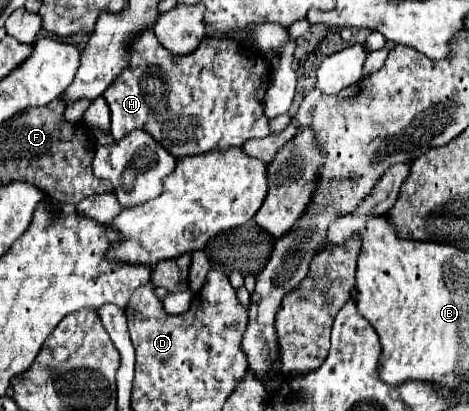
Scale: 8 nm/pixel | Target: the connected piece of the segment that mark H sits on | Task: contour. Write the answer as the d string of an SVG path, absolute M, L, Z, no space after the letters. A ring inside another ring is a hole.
M151 29L143 31L131 45L131 61L127 71L123 71L119 79L103 93L111 109L111 135L115 139L123 139L131 129L145 129L177 159L209 153L213 149L241 147L253 137L271 135L269 119L263 113L263 97L271 75L269 63L261 53L253 51L253 55L245 55L239 47L241 43L233 37L207 35L193 53L175 57L159 45Z

